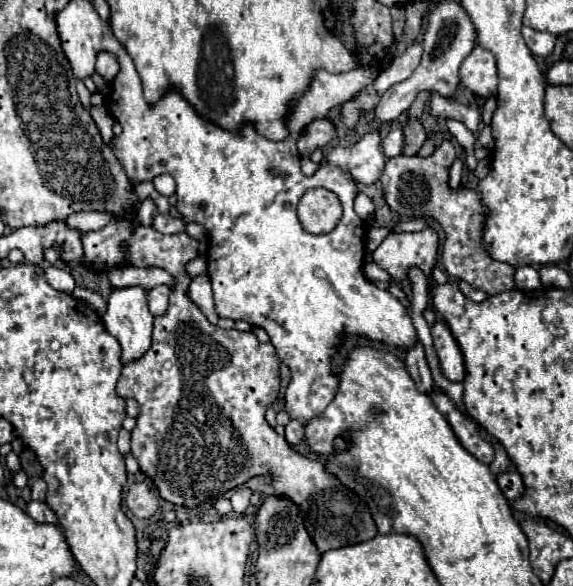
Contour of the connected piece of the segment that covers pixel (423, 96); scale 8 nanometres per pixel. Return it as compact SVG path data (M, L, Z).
M422 91L416 99L414 99L414 103L410 105L410 109L408 109L408 115L406 115L406 121L402 123L402 131L404 131L404 155L416 155L418 153L418 149L422 147L422 143L424 143L424 139L426 139L426 131L424 131L424 127L422 127L422 123L420 123L420 115L422 115L422 109L418 109L418 107L424 107L426 105L426 101L428 101L428 91Z

